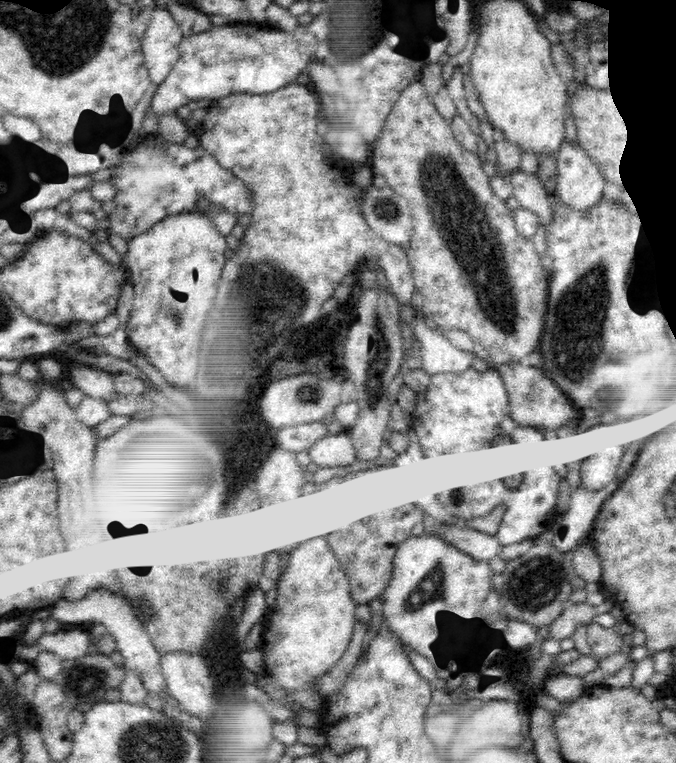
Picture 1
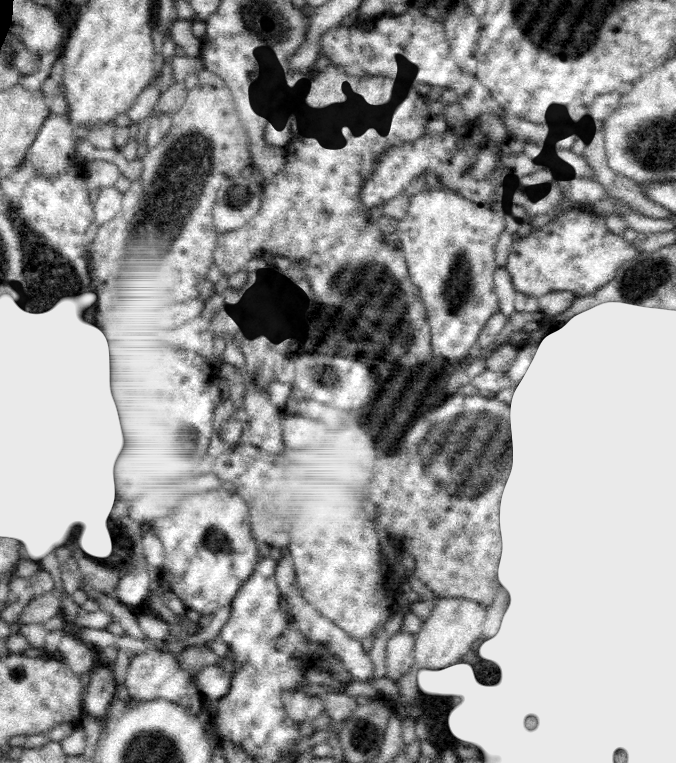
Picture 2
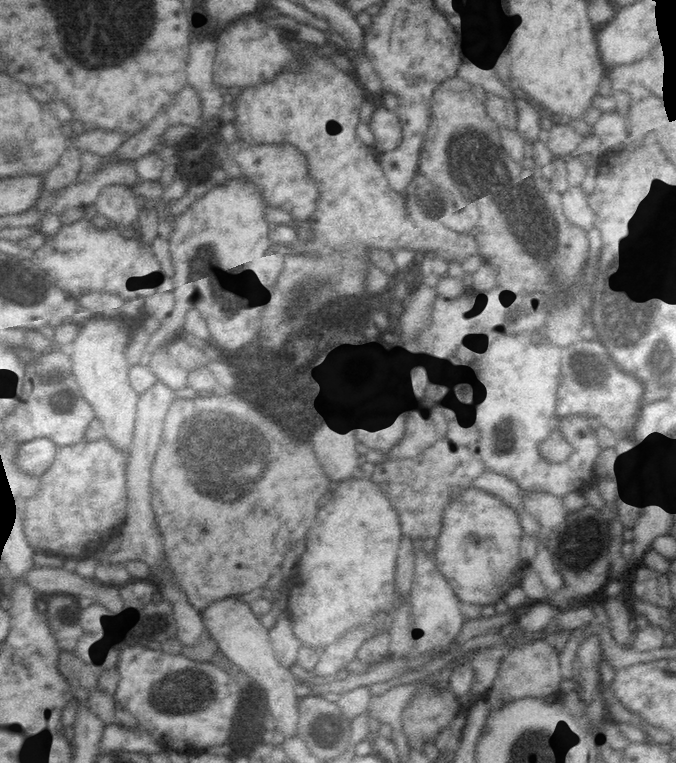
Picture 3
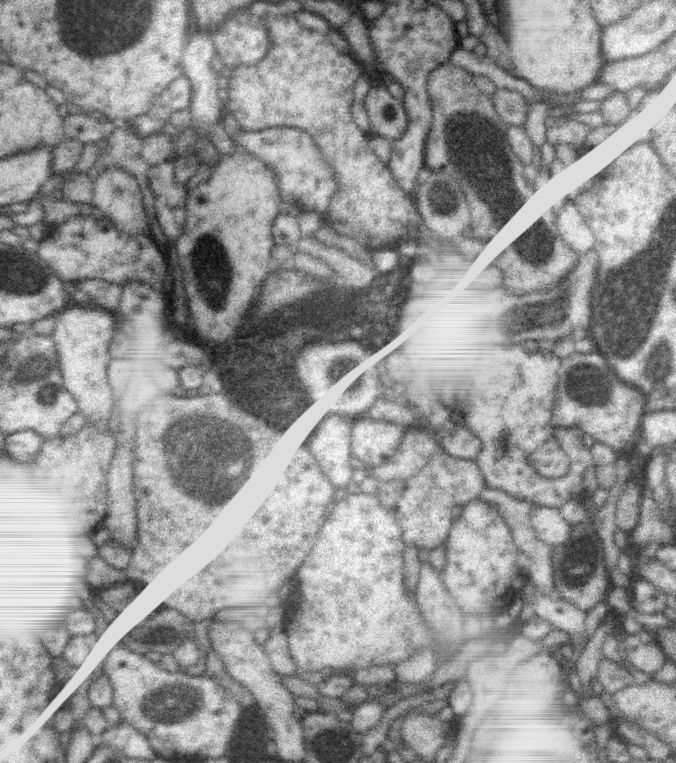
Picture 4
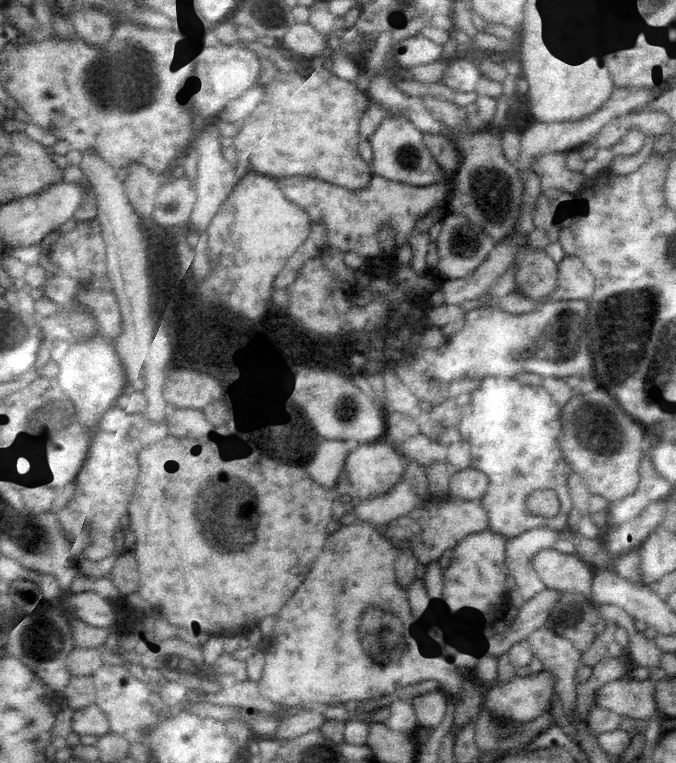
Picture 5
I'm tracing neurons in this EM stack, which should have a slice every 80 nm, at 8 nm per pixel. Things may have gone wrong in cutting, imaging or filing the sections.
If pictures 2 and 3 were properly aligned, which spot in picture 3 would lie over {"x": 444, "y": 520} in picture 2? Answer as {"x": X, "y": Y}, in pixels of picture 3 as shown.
{"x": 241, "y": 516}

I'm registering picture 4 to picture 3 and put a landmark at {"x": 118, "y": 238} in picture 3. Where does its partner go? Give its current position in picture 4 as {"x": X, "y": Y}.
{"x": 120, "y": 226}

